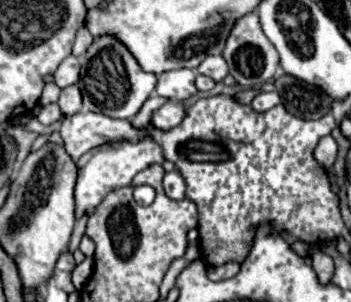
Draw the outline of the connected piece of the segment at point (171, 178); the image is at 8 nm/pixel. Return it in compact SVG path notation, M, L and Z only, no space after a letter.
M170 171L164 175L164 191L170 199L180 201L184 199L184 191L186 191L186 183L182 179L182 175L178 171Z

